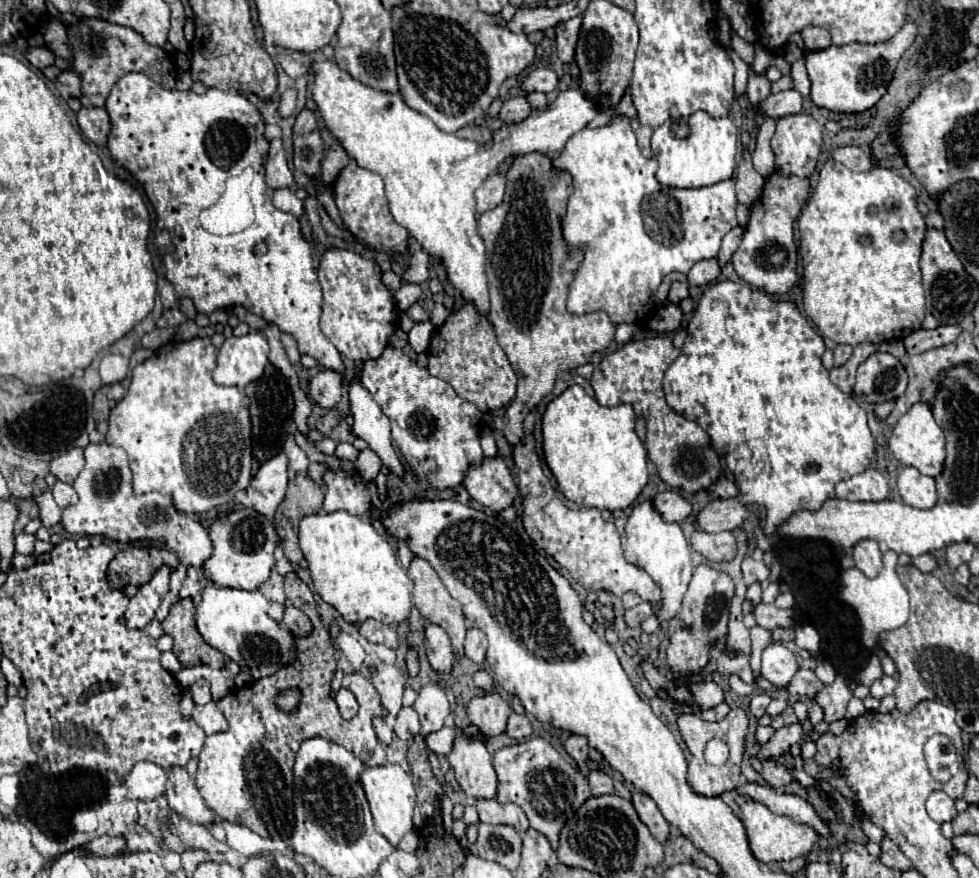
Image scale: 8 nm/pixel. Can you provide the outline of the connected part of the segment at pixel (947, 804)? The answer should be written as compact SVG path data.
M932 792L928 802L926 802L926 810L928 810L930 818L938 824L950 822L958 814L956 806L954 806L954 800L944 792Z

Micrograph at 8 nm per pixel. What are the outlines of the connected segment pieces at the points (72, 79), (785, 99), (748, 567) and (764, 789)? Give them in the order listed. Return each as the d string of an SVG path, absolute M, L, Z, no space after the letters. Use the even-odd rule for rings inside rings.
M62 72L58 78L56 78L56 88L58 92L62 94L64 100L68 98L80 98L80 78L74 74L74 72Z
M786 90L786 92L770 94L760 106L762 106L764 114L768 114L774 120L778 120L782 116L802 112L802 96L796 90Z
M746 556L742 562L742 574L744 574L744 582L750 586L754 582L764 582L770 576L770 568L764 562L756 562L754 558Z
M744 782L734 792L750 796L752 800L756 800L756 802L764 804L766 808L770 808L774 814L792 818L796 824L806 824L806 826L814 828L824 838L830 836L828 822L824 822L818 816L818 812L814 810L814 806L810 802L806 802L804 798L800 798L796 794L786 794L786 792L780 794L772 786L768 786L768 784L762 786L762 784L756 784L756 782Z

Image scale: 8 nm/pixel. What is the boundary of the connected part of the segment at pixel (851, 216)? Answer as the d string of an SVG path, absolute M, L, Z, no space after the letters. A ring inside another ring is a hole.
M828 160L820 170L814 194L802 208L798 230L804 264L804 310L824 336L836 344L872 342L878 346L886 340L902 340L922 326L926 304L918 260L926 224L916 208L916 190L904 178L880 166L856 174L844 164Z

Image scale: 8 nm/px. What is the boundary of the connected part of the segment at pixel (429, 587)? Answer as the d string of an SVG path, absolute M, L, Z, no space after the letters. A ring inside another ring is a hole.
M414 556L412 562L410 562L410 566L408 566L408 576L410 576L412 582L414 582L414 590L412 590L414 606L420 610L420 614L422 614L426 620L430 620L432 624L442 626L442 628L448 632L448 636L450 636L450 640L452 640L452 644L454 644L456 656L464 656L464 646L462 646L462 644L464 644L464 636L466 636L466 624L464 624L462 606L448 594L446 586L442 584L442 580L440 580L438 574L436 574L436 570L434 570L426 560Z

